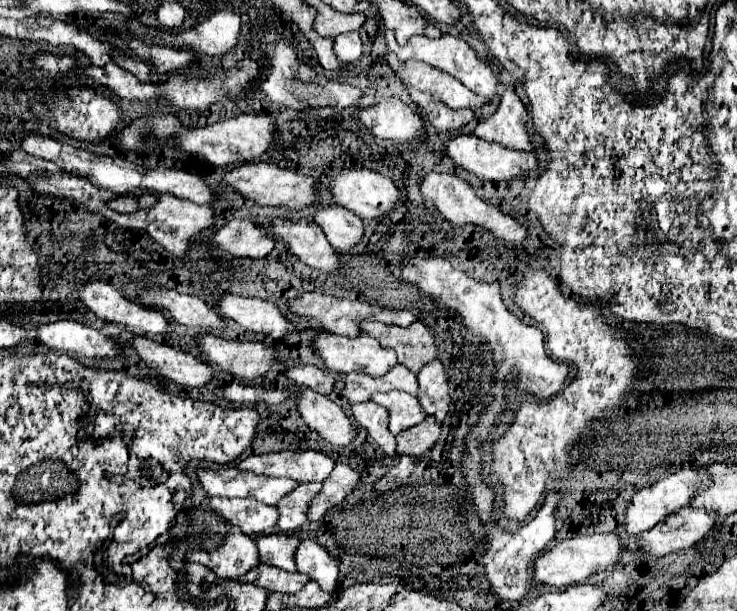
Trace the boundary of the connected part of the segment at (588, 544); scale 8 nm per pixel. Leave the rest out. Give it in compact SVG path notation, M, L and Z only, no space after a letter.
M616 532L610 534L592 534L592 536L578 536L570 540L558 542L554 548L546 550L536 562L534 562L534 582L536 584L548 584L554 588L572 586L578 582L584 582L590 574L602 572L606 568L614 568L622 554L622 546Z

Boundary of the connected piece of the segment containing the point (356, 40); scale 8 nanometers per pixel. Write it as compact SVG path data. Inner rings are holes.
M348 32L334 38L334 52L342 62L358 60L358 54L362 54L362 40L358 32Z

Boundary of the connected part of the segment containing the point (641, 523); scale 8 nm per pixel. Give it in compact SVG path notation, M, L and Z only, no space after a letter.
M680 470L676 474L670 474L668 478L656 482L654 486L648 486L648 488L642 488L638 490L632 500L630 500L630 506L626 510L626 520L624 520L624 530L630 534L630 536L636 536L636 534L642 534L650 528L654 528L660 520L664 520L668 514L676 512L678 508L686 506L690 502L690 498L696 494L696 490L706 490L710 486L710 476L708 474L698 474L696 470Z

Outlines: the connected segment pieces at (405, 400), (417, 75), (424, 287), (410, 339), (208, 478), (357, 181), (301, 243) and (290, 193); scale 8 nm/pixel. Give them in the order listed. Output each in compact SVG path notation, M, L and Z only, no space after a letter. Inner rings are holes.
M378 392L372 396L372 400L390 412L390 432L394 436L414 424L420 424L426 418L426 412L422 410L418 398L406 392Z
M386 52L388 64L390 68L410 86L414 86L416 90L428 92L432 94L436 100L444 102L446 106L460 110L460 108L480 108L484 104L488 104L488 98L478 96L474 92L470 92L464 84L460 84L458 80L454 80L452 76L448 76L446 72L432 68L424 62L402 62L394 56L394 52Z
M412 258L398 266L402 272L402 278L416 284L420 292L432 296L438 304L452 308L460 312L464 318L466 328L470 328L474 334L482 336L496 356L498 363L495 363L495 378L498 381L498 394L504 394L504 388L508 384L509 374L514 376L516 370L516 382L522 392L534 394L540 400L548 400L550 396L558 394L564 386L564 380L568 376L568 364L556 362L548 358L542 342L542 332L536 326L524 324L516 314L512 314L502 298L500 288L496 282L476 282L466 272L460 272L452 268L452 264L444 258ZM510 370L510 372L509 372Z
M362 322L362 330L374 336L384 348L392 348L398 354L398 364L404 364L414 374L428 362L438 358L438 348L434 344L432 332L422 324L414 322L412 326L386 326L380 322Z
M222 468L222 470L198 470L198 478L208 496L222 498L254 498L268 506L276 506L282 496L298 488L296 480L290 478L272 478L240 468Z
M366 168L342 170L330 184L336 202L364 220L386 216L398 202L394 182Z
M306 218L300 220L274 220L272 234L286 242L294 256L298 256L304 264L334 274L340 268L338 252L328 244L322 228Z
M266 162L244 164L240 168L234 168L232 172L226 172L224 184L236 188L244 198L250 198L256 204L264 204L264 206L282 206L282 208L290 208L290 210L304 210L304 208L316 204L316 200L318 200L316 180L312 176L300 174L296 170L278 168L276 164L266 164Z

